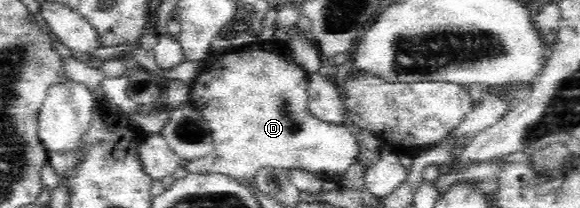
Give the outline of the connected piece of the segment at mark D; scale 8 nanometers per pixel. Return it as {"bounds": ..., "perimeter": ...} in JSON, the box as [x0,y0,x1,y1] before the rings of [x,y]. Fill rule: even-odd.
{"bounds":[186,40,360,185],"perimeter":[[[255,40],[243,49],[234,49],[226,55],[215,54],[203,63],[203,73],[195,79],[195,83],[189,85],[187,101],[209,124],[214,150],[205,157],[188,161],[186,169],[189,173],[222,173],[248,185],[263,167],[282,170],[297,167],[320,174],[326,179],[340,172],[345,174],[358,161],[360,144],[352,133],[353,127],[349,123],[329,123],[310,112],[307,72],[293,59],[292,53],[281,40]]]}

